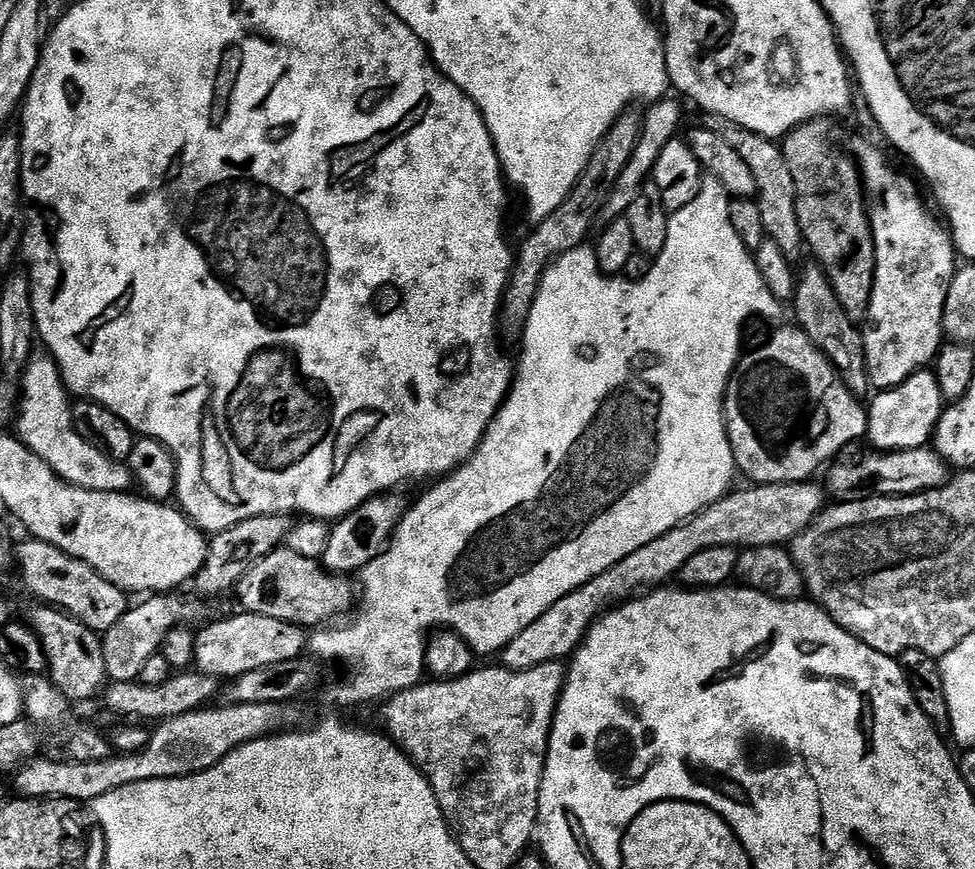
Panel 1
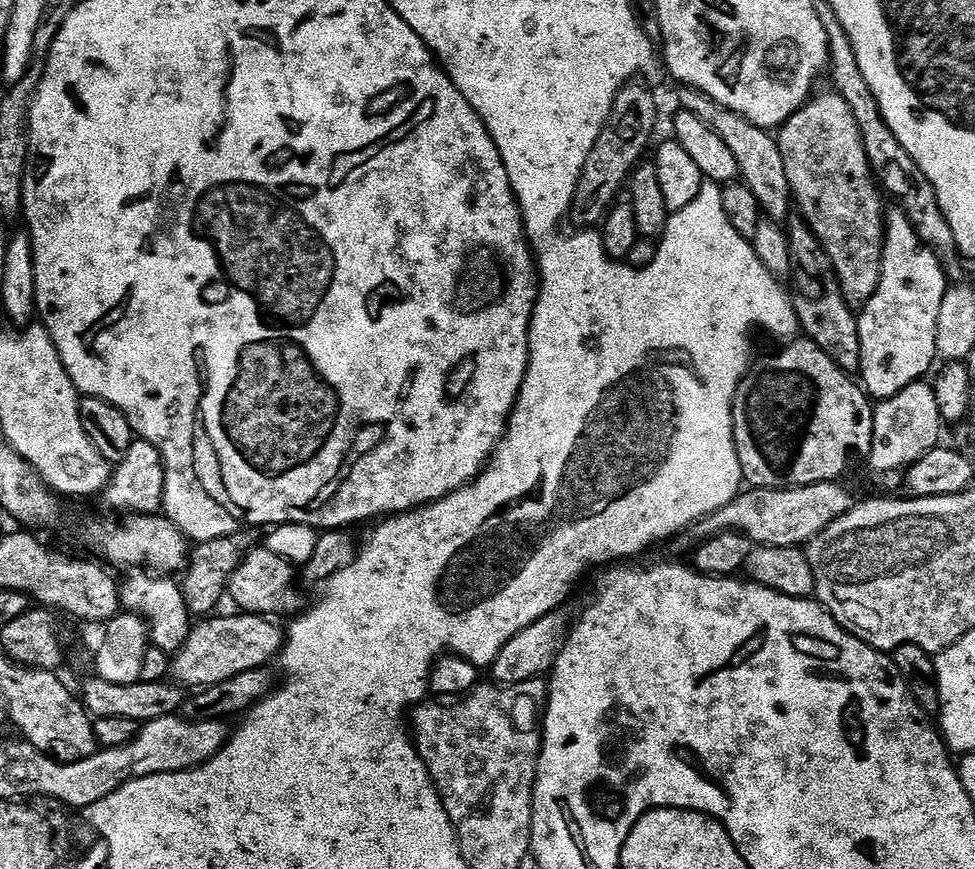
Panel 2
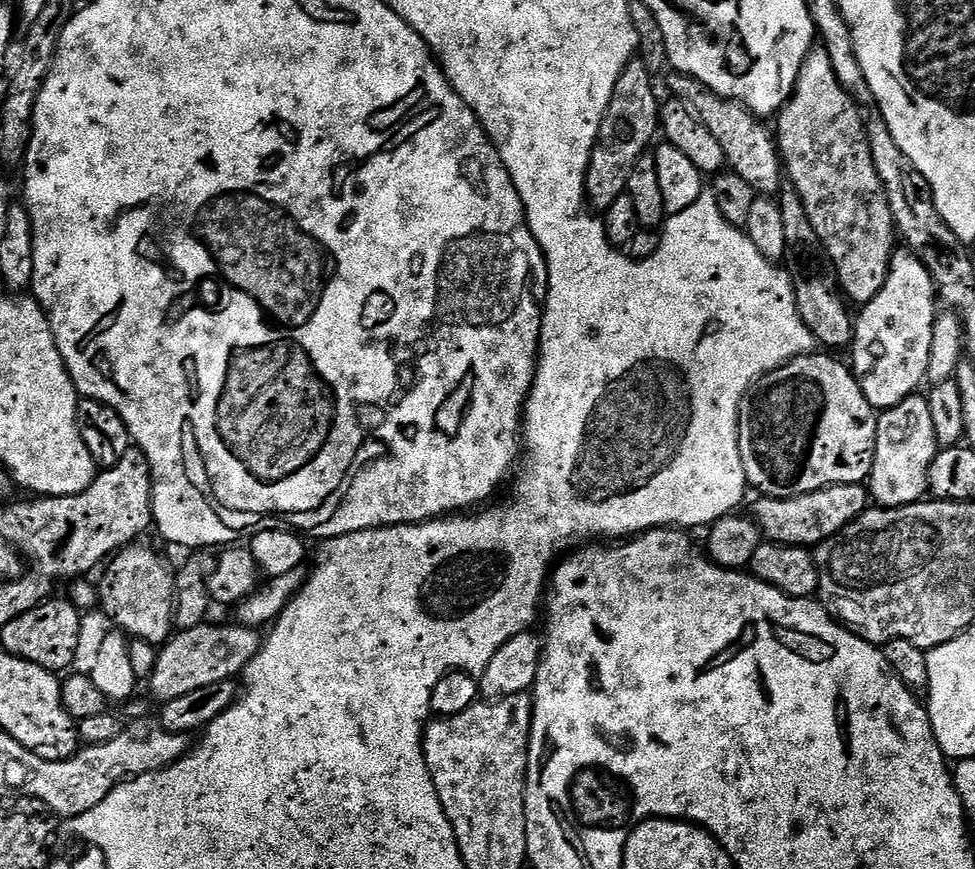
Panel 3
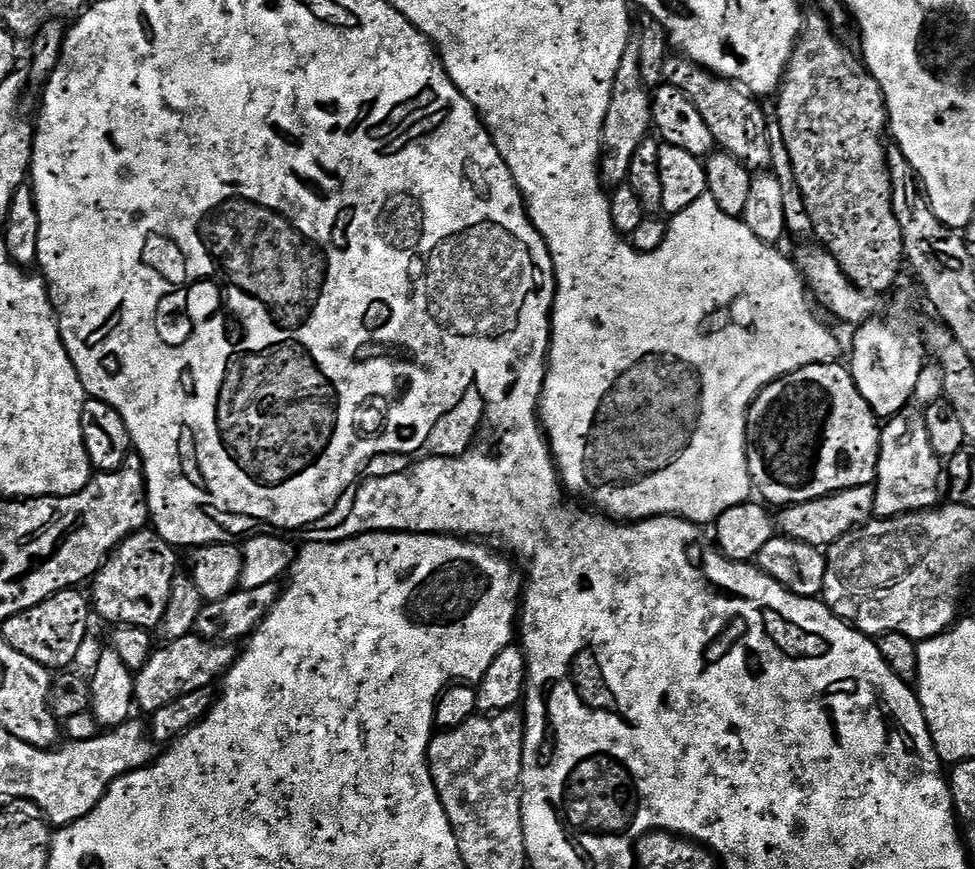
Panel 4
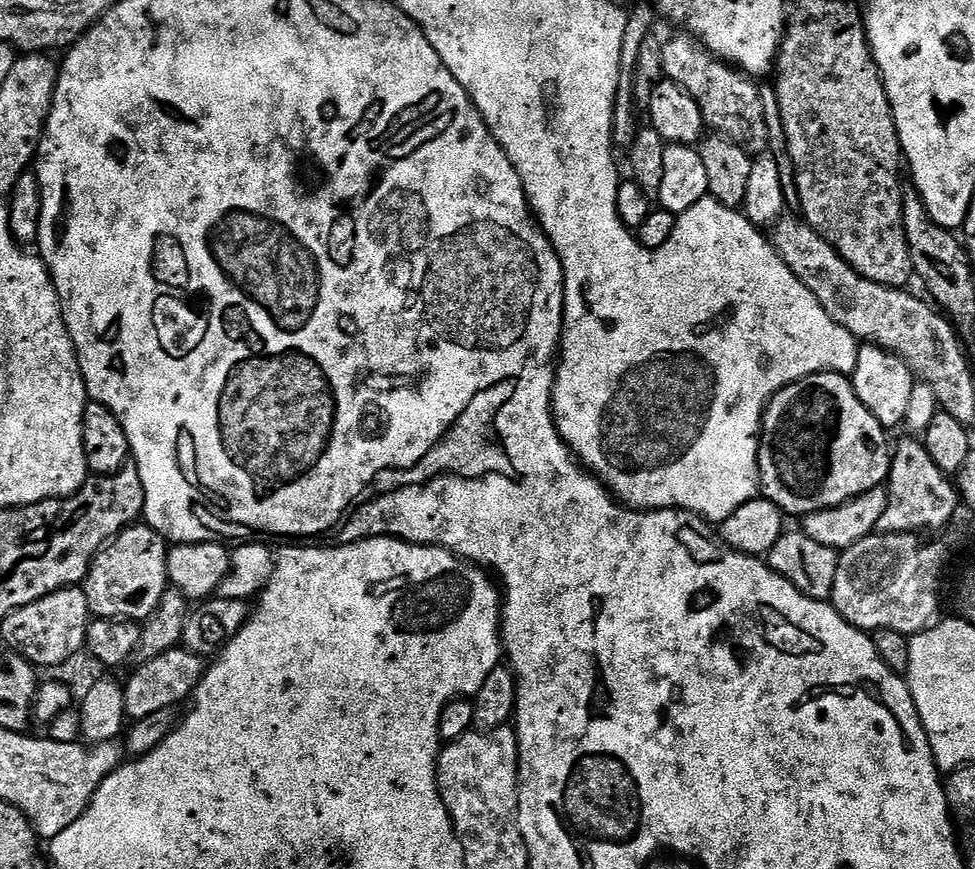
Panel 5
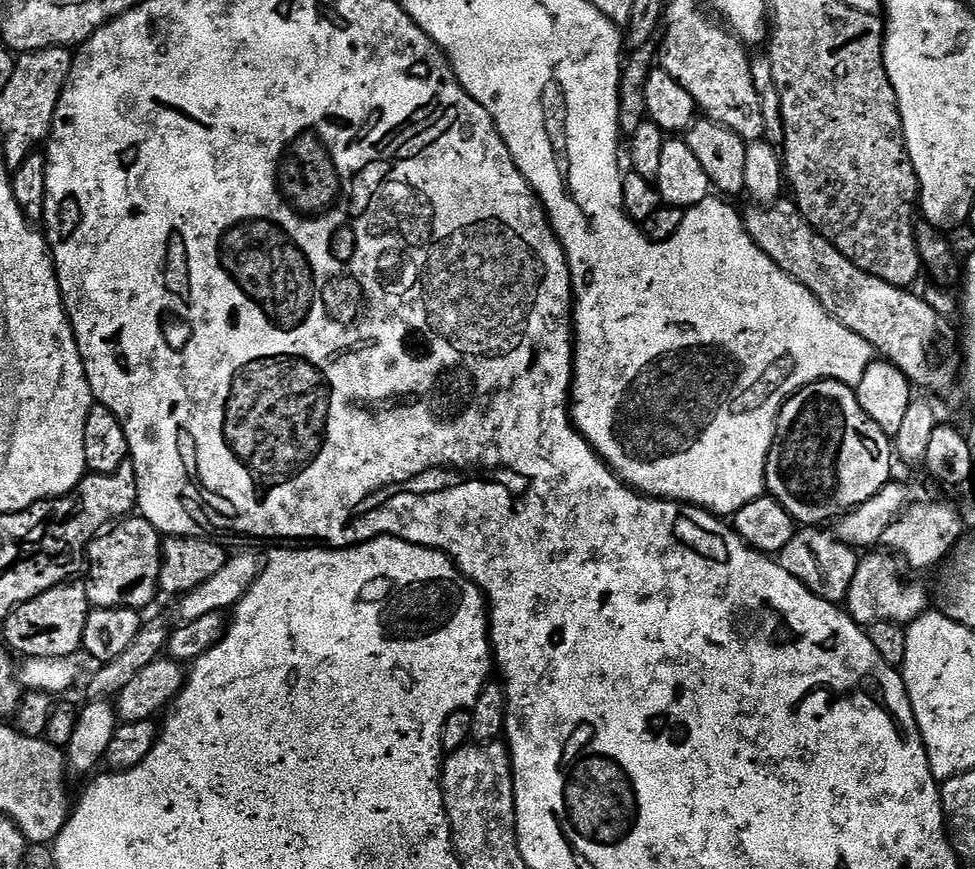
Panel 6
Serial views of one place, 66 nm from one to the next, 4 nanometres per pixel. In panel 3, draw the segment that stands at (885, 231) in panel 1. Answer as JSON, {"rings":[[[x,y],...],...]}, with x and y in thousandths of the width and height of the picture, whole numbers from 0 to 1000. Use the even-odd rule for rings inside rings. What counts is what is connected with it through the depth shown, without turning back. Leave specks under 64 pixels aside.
{"rings":[[[916,289],[909,329],[881,359],[876,368],[872,422],[894,470],[916,470],[936,455],[944,441],[949,441],[954,421],[954,400],[962,362],[962,342],[954,311],[950,311],[936,290]]]}

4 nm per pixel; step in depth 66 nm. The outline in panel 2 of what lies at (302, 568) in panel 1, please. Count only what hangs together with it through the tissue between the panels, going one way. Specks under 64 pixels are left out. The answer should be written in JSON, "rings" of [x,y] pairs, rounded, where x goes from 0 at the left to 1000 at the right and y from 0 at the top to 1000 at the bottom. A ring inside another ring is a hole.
{"rings":[[[264,628],[251,638],[244,656],[240,656],[240,661],[234,666],[232,686],[235,692],[238,689],[246,699],[243,701],[250,707],[299,711],[313,699],[312,690],[304,678],[304,667],[306,672],[306,658],[298,647],[281,638],[274,628]]]}

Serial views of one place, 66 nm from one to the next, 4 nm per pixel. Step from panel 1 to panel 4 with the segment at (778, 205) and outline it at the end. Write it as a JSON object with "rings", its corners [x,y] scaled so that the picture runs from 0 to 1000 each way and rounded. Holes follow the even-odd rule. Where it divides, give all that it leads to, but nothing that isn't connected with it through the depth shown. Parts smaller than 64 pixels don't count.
{"rings":[[[696,62],[686,63],[681,96],[699,104],[699,108],[708,113],[708,117],[712,117],[716,131],[720,131],[724,146],[728,148],[728,154],[732,154],[735,167],[742,174],[757,182],[757,186],[761,186],[768,196],[784,196],[789,192],[790,159],[786,159],[786,136],[778,114],[772,113],[758,97],[732,87],[705,64]]]}

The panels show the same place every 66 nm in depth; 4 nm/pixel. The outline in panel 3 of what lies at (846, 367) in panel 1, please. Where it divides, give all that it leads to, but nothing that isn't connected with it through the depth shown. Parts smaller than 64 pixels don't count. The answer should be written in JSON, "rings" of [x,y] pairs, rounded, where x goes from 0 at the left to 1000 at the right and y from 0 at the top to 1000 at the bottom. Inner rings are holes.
{"rings":[[[801,211],[798,229],[802,242],[802,257],[804,257],[808,289],[806,312],[812,320],[818,357],[827,375],[836,387],[838,397],[846,396],[849,399],[846,402],[849,403],[869,402],[876,386],[876,364],[875,360],[870,360],[871,351],[857,326],[856,316],[847,303],[849,293],[843,283],[843,274],[839,274],[839,265],[835,265],[835,259],[831,257],[827,237],[823,237],[823,228],[813,212]]]}

